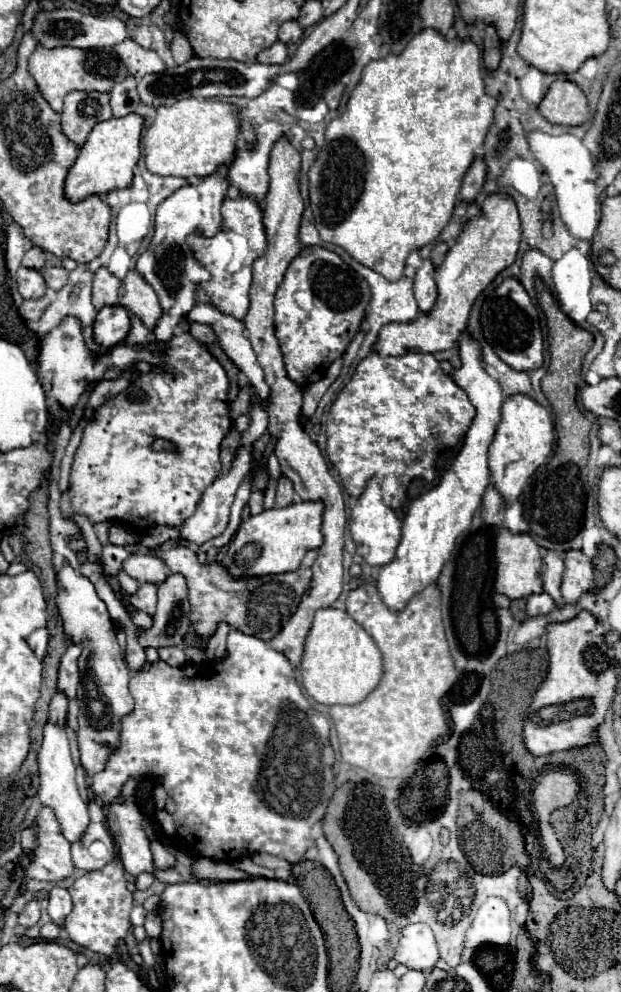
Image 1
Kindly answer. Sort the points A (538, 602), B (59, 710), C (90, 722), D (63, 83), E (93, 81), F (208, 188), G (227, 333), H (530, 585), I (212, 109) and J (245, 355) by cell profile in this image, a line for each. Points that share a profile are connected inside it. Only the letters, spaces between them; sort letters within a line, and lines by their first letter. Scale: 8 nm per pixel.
A
B
C
D E
F
G J
H
I

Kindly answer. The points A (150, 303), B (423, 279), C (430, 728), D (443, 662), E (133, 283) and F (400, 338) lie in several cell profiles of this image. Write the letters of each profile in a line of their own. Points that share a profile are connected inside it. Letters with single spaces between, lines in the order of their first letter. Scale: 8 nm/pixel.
A E
B
C D
F

